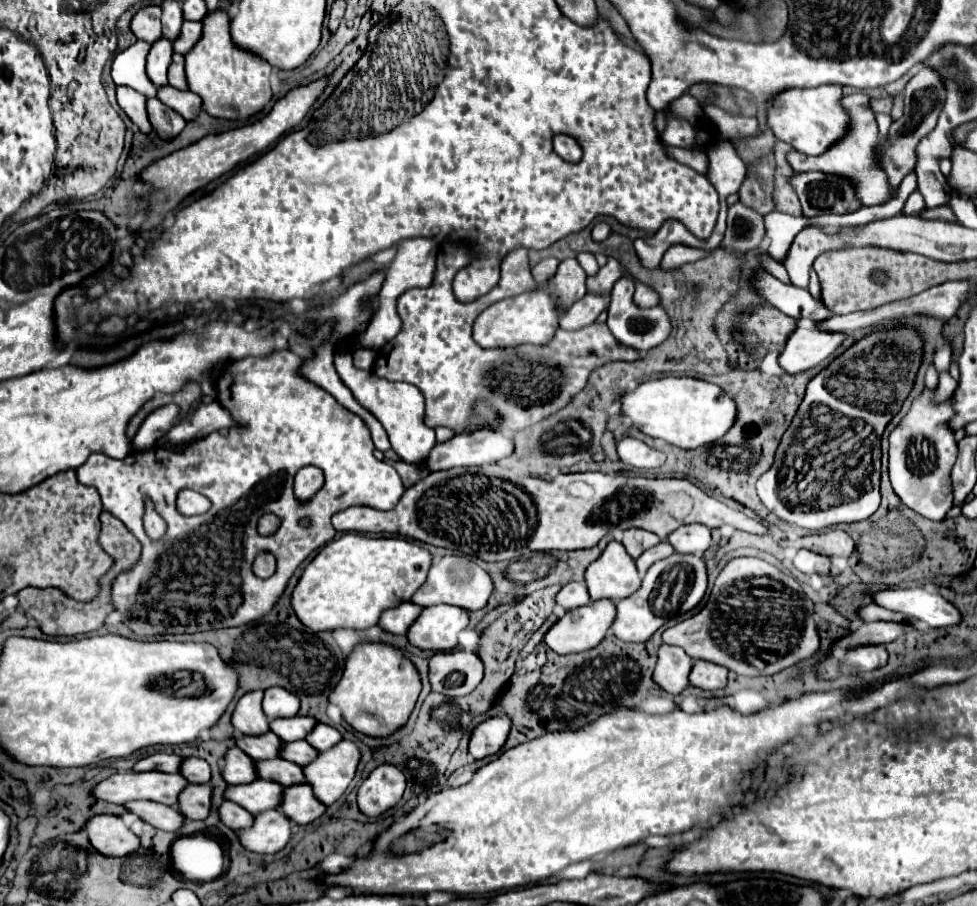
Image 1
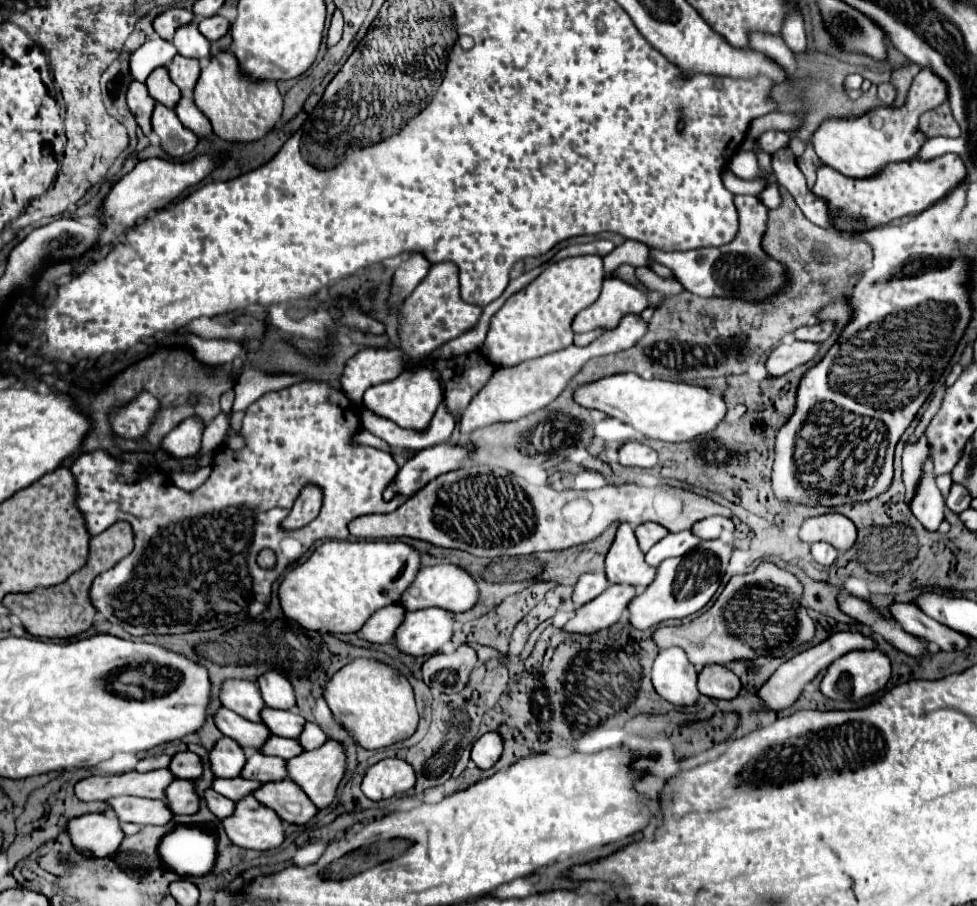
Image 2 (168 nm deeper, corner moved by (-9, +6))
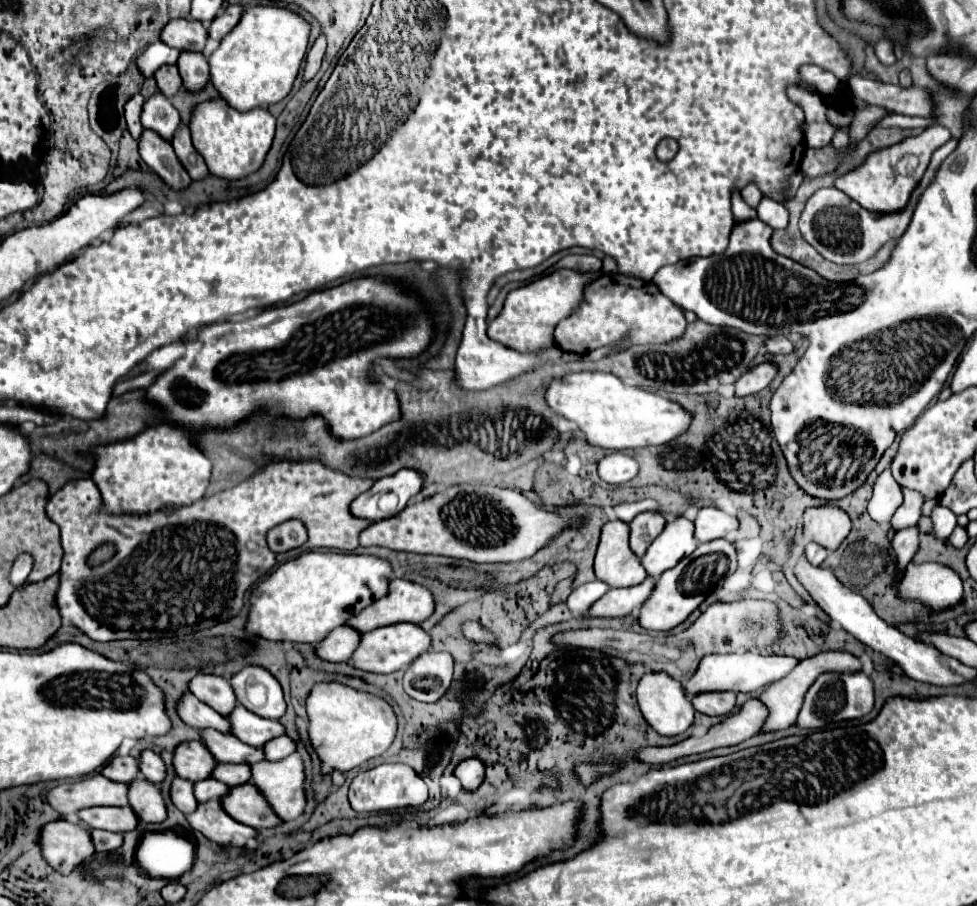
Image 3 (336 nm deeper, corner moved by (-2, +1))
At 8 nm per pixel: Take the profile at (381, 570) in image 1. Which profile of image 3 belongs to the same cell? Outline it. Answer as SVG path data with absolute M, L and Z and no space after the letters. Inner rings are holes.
M304 552L280 564L250 594L250 610L244 624L248 636L274 642L318 644L326 634L342 626L374 600L382 598L392 580L392 568L376 556L344 552Z

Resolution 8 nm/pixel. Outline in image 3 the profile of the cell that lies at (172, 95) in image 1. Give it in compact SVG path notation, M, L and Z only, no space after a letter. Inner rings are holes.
M180 126L172 148L180 160L180 164L186 168L186 172L190 174L192 180L204 180L208 176L208 166L204 162L204 158L196 152L196 148L192 146L192 138L190 138L190 130L186 126Z

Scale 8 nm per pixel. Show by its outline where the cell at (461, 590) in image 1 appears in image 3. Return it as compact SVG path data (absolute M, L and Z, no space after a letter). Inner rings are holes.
M390 580L388 594L382 596L382 600L370 604L370 608L364 608L364 612L354 616L354 620L346 620L346 626L364 634L374 628L398 622L420 624L432 612L434 598L428 588L408 580Z

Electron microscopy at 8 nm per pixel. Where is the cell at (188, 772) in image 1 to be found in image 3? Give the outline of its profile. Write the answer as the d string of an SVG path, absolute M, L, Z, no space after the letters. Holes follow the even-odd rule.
M142 750L138 762L140 762L140 772L146 780L150 780L152 784L158 784L164 780L166 766L158 754L154 754L152 750Z

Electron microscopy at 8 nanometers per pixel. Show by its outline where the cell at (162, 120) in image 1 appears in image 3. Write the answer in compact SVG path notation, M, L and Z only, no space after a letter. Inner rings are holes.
M144 130L140 138L140 158L164 180L172 190L186 190L192 178L174 154L174 148L156 132Z

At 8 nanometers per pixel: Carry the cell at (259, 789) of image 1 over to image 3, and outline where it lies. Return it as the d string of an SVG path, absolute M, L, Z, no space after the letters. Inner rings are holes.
M206 778L200 782L194 782L194 796L198 802L206 802L212 798L222 798L228 792L228 786L214 780L214 778Z

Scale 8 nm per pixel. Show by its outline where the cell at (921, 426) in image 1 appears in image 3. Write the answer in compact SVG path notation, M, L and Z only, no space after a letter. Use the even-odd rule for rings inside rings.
M906 528L900 530L894 540L892 540L892 550L896 554L896 578L900 578L908 566L908 562L912 560L914 552L918 548L918 528Z

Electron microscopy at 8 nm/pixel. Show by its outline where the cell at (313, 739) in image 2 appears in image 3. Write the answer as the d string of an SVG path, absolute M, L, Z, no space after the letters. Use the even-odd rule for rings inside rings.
M278 736L276 740L270 740L270 744L262 746L262 750L266 750L266 760L282 760L296 750L296 744L288 736Z

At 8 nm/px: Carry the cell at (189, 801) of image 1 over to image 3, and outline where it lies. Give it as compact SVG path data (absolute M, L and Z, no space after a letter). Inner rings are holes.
M134 778L128 782L128 796L130 796L130 808L136 812L140 822L166 820L164 798L156 784Z

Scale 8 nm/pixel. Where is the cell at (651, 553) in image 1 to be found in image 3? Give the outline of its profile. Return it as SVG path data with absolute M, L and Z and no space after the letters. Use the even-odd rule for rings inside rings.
M684 516L666 522L664 532L656 536L642 558L642 566L646 568L648 576L658 578L662 572L674 568L684 556L690 556L698 546L692 532L694 524Z

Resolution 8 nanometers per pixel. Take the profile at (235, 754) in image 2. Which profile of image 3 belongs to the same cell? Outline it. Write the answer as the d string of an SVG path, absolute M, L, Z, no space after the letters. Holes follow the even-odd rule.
M182 742L174 748L172 764L174 764L174 772L180 778L198 782L210 778L216 760L214 756L210 756L210 752L202 742Z

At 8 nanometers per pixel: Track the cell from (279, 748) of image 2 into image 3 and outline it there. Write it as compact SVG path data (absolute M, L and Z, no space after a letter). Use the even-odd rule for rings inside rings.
M198 730L202 744L210 748L210 754L218 762L234 762L234 764L254 764L264 760L262 748L254 748L248 744L242 744L238 738L230 734L222 734L218 730Z

